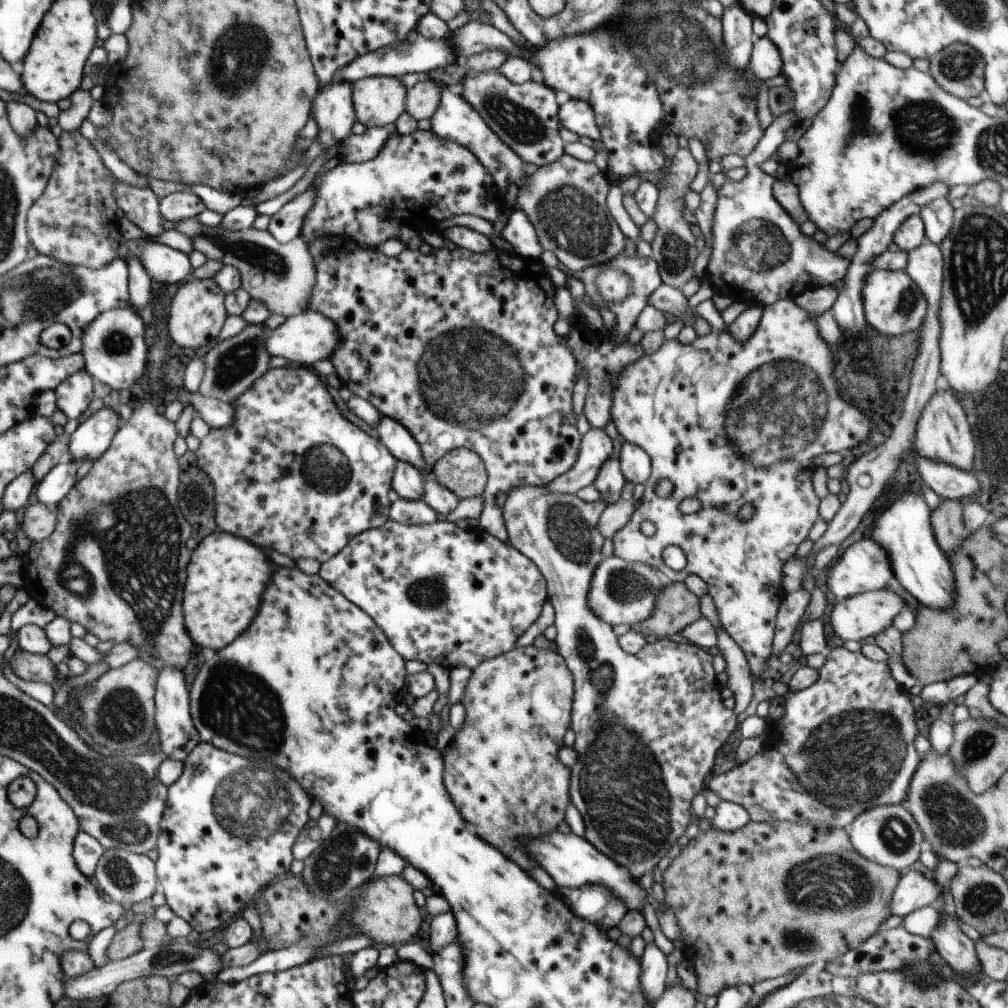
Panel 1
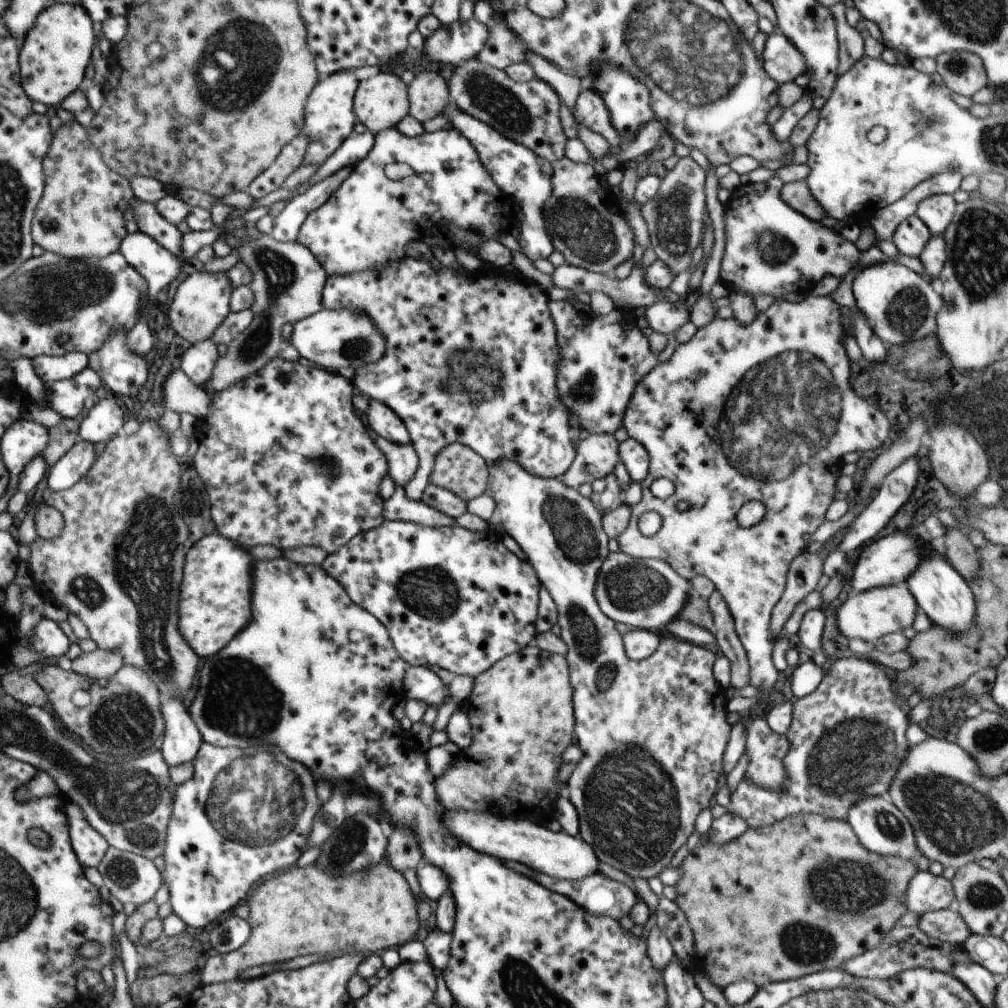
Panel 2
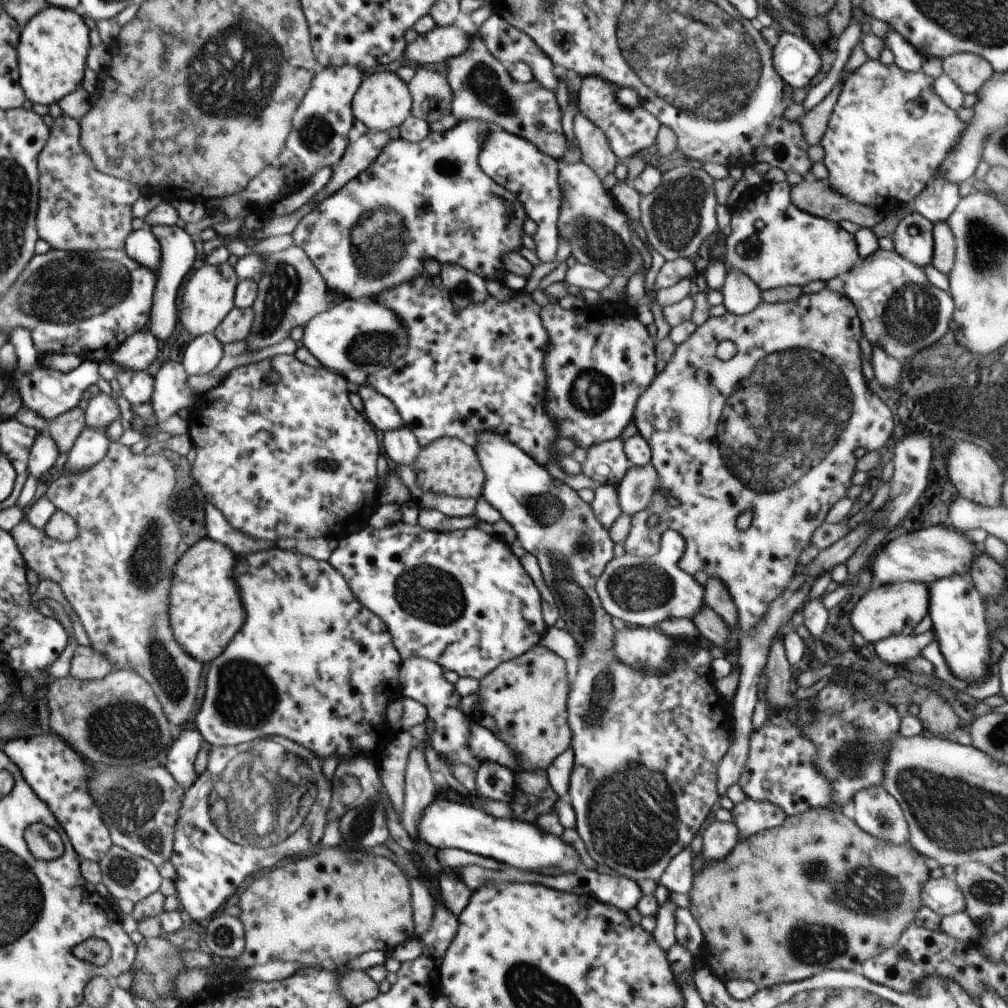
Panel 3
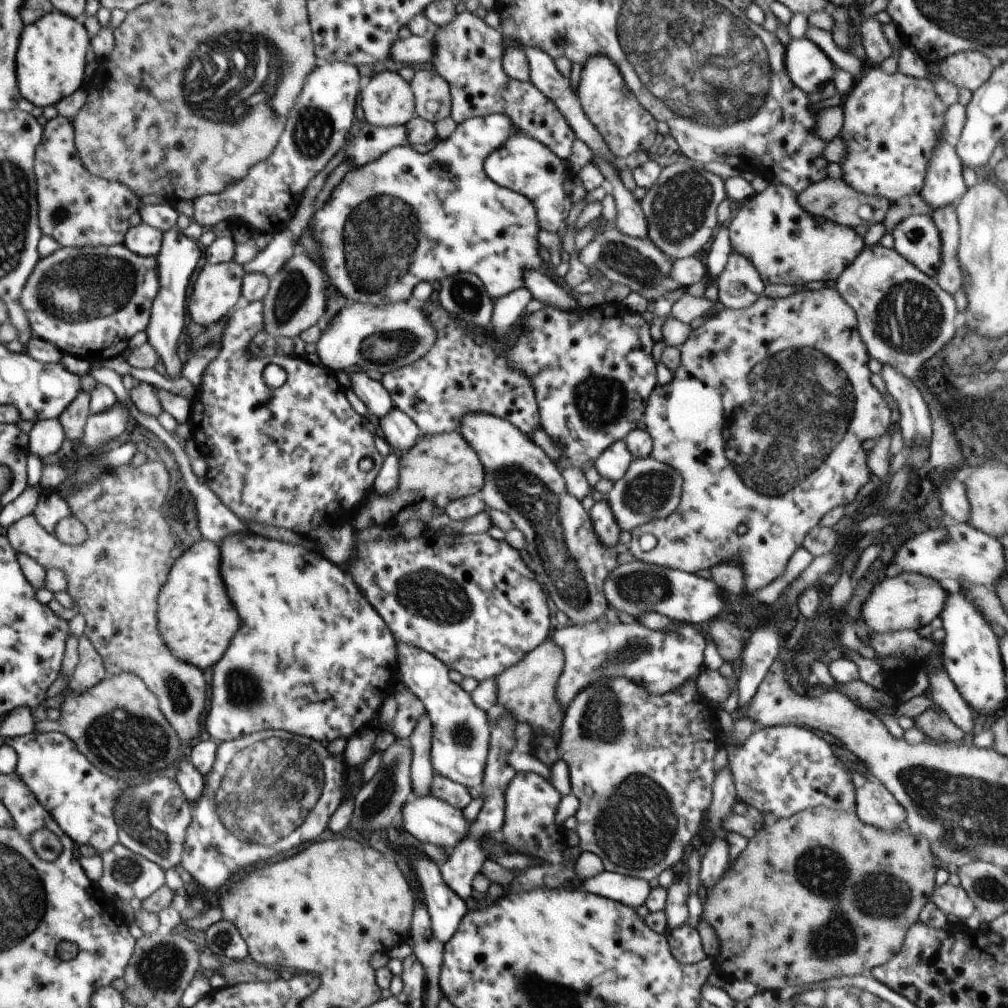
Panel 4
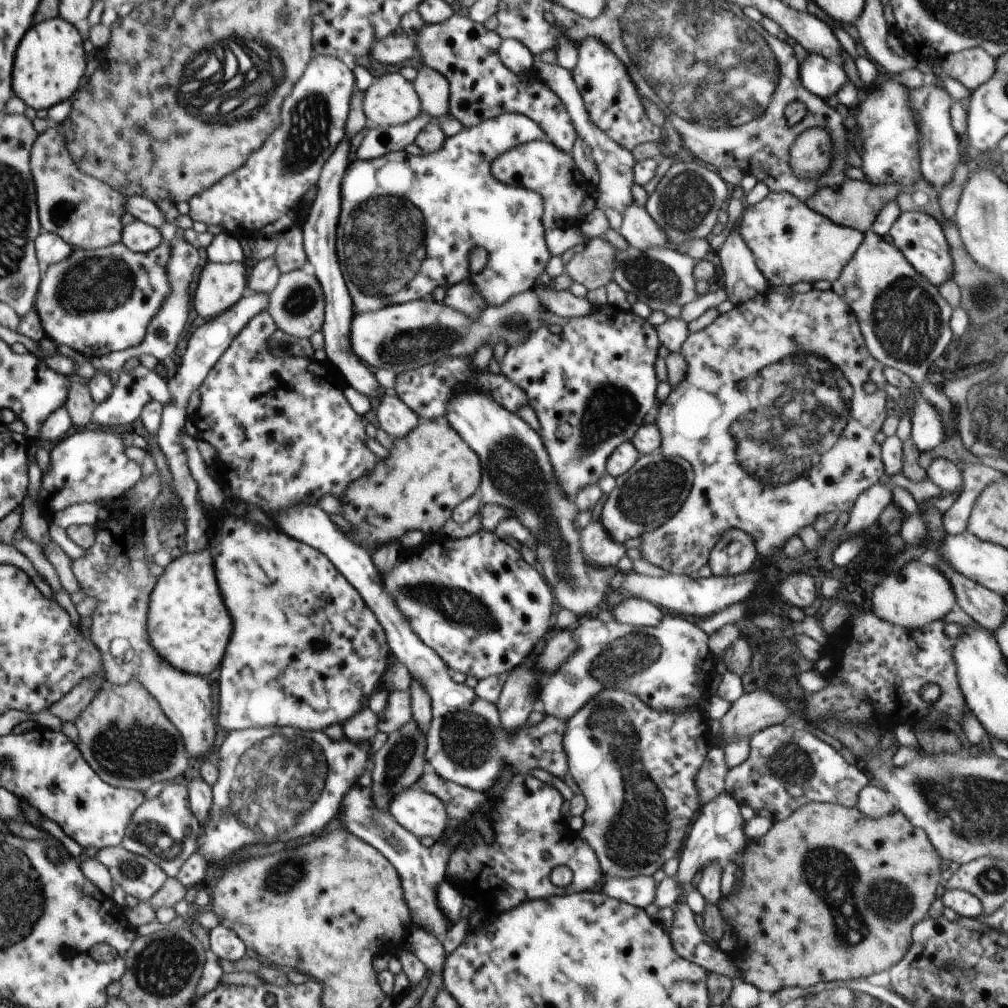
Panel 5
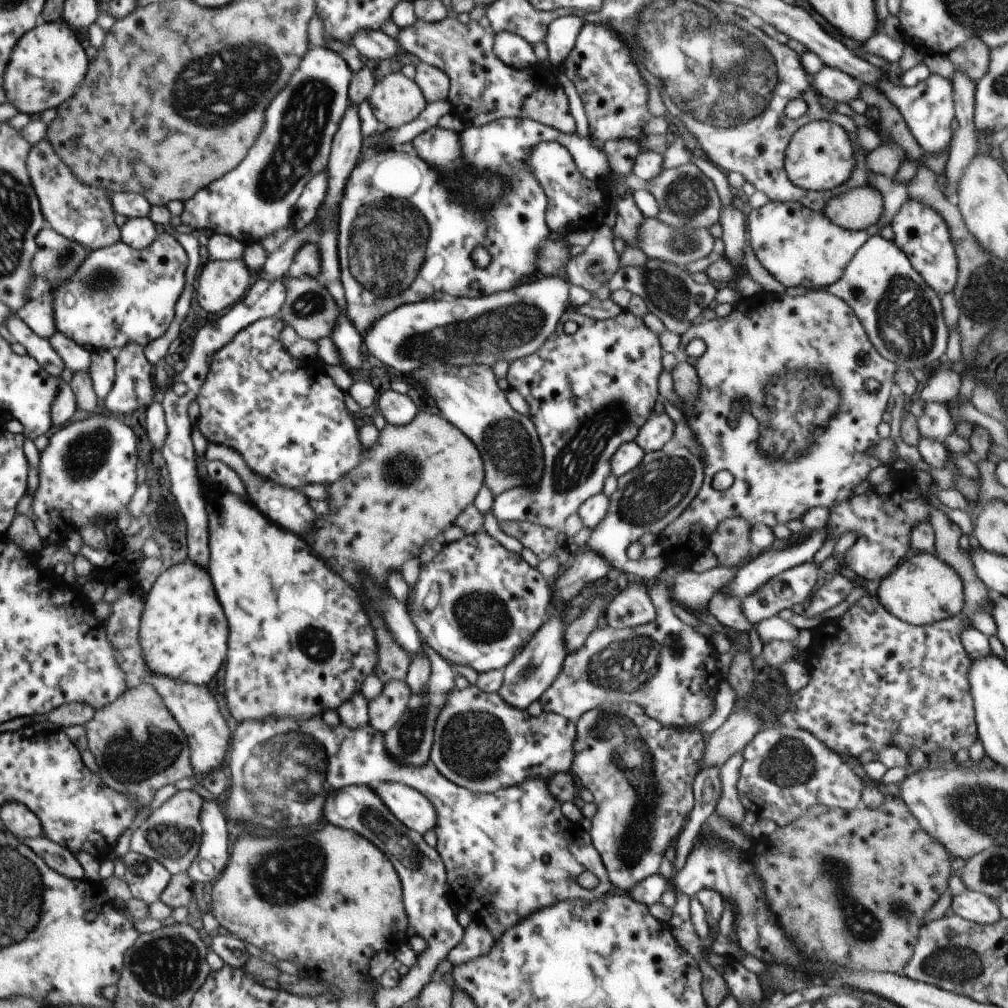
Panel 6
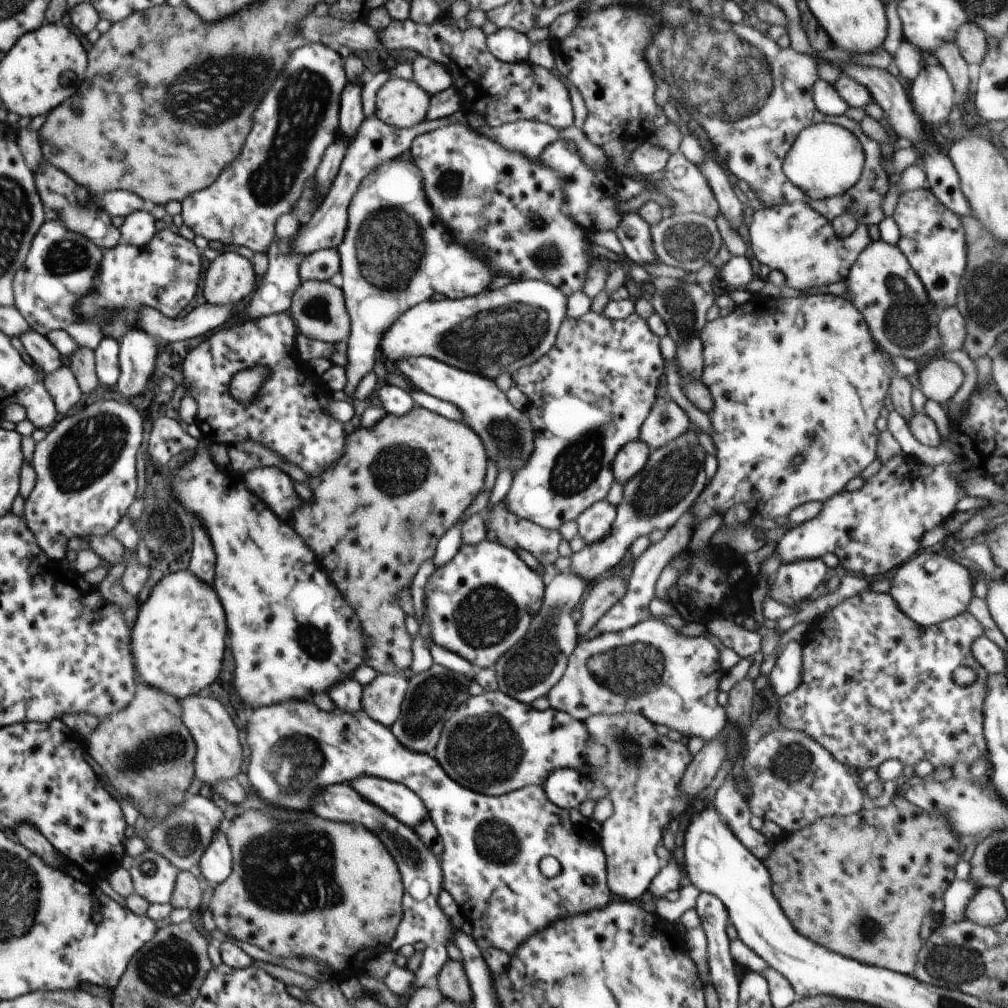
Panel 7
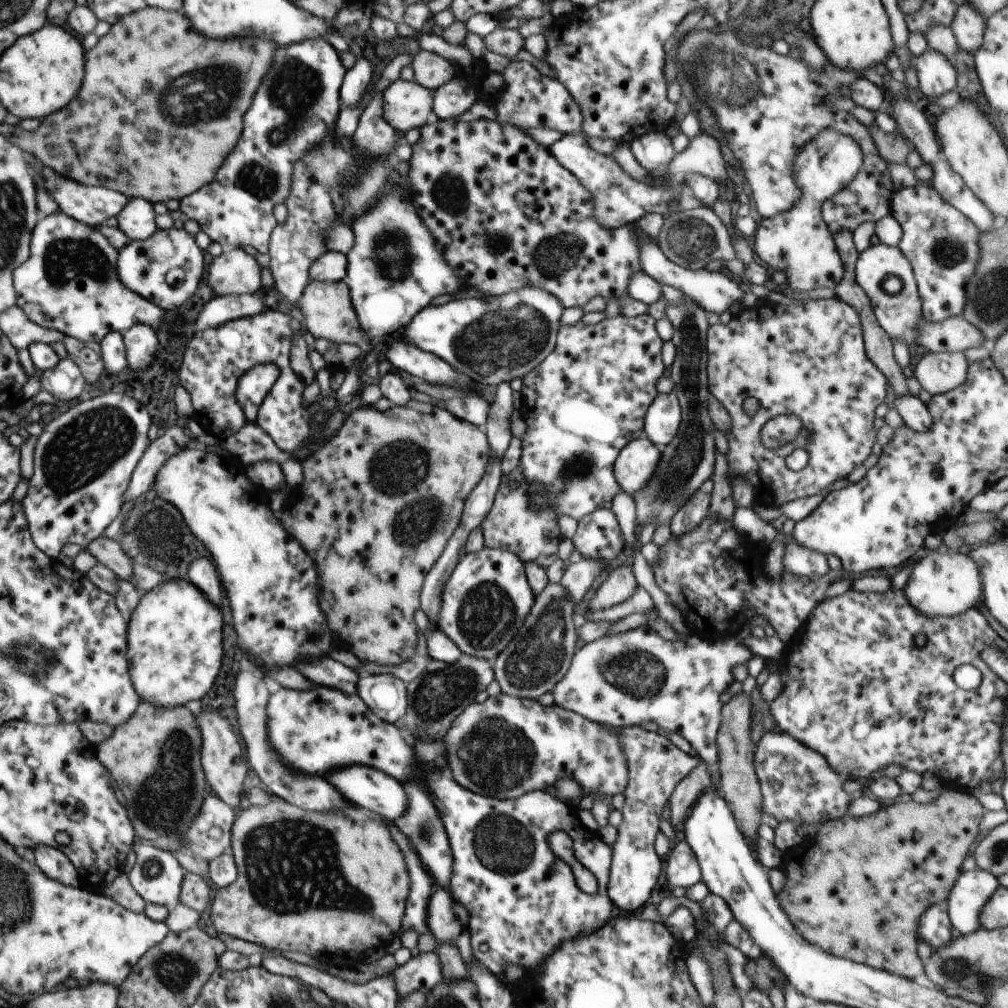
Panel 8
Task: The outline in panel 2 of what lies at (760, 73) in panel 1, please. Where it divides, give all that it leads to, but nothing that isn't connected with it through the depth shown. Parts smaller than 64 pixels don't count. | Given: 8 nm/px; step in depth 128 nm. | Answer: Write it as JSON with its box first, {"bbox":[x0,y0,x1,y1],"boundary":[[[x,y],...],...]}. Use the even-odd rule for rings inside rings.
{"bbox":[761,32,807,85],"boundary":[[[782,32],[768,36],[761,60],[766,72],[780,85],[794,83],[795,78],[807,72],[804,55]]]}

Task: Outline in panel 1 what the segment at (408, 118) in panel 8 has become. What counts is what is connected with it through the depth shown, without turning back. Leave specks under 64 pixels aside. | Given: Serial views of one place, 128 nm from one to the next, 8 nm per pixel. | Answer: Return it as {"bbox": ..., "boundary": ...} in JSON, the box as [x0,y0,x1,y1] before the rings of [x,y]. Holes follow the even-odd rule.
{"bbox":[351,77,407,128],"boundary":[[[364,77],[351,84],[357,122],[390,128],[405,111],[407,89],[399,77]]]}

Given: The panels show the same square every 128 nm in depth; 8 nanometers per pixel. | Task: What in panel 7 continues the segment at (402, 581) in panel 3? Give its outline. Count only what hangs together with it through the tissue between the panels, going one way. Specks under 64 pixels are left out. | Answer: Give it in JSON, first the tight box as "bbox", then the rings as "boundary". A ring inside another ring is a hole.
{"bbox":[424,539,543,669],"boundary":[[[484,539],[475,545],[462,545],[456,556],[437,568],[425,584],[424,615],[429,618],[433,642],[465,658],[470,664],[488,669],[509,648],[527,634],[532,617],[543,603],[542,578],[526,565],[516,551],[496,541]]]}

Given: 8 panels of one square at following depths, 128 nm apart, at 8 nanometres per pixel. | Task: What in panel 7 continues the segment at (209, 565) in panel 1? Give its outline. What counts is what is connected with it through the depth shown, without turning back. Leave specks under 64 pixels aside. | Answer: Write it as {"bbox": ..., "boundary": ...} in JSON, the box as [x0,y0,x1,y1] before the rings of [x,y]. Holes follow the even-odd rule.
{"bbox":[132,569,226,700],"boundary":[[[188,569],[167,574],[156,583],[150,596],[138,606],[138,616],[135,620],[134,627],[132,627],[132,652],[135,653],[136,679],[138,680],[138,683],[162,690],[176,697],[178,700],[187,698],[188,695],[198,695],[202,688],[205,688],[206,690],[206,686],[210,686],[210,684],[218,678],[218,674],[222,672],[222,660],[224,660],[224,652],[226,652],[224,642],[226,642],[226,618],[224,618],[224,608],[222,608],[218,596],[214,594],[212,586],[201,581]]]}

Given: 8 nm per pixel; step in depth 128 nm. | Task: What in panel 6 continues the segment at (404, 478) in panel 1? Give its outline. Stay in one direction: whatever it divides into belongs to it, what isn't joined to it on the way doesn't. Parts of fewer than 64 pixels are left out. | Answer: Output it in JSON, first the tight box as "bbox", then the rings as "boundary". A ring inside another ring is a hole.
{"bbox":[378,389,421,426],"boundary":[[[389,389],[380,395],[378,408],[386,421],[394,426],[408,424],[420,410],[421,404],[414,394],[402,394]]]}

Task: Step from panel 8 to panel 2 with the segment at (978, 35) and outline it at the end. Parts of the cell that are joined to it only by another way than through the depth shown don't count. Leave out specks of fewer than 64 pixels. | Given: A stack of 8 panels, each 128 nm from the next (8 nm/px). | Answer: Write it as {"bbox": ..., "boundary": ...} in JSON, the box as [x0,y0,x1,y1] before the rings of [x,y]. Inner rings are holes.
{"bbox":[936,51,989,97],"boundary":[[[952,51],[936,58],[937,73],[948,90],[971,97],[978,90],[989,87],[989,78],[983,60],[971,51]]]}

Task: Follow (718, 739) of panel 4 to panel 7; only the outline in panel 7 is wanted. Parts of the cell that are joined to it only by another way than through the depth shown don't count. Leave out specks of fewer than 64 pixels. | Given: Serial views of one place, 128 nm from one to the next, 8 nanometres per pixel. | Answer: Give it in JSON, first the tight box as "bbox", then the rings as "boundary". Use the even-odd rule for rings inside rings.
{"bbox":[584,714,693,902],"boundary":[[[598,714],[589,716],[584,722],[589,732],[589,742],[603,744],[607,748],[605,764],[591,769],[586,775],[592,780],[592,785],[603,785],[610,790],[614,807],[614,814],[601,824],[599,834],[607,860],[607,885],[613,898],[639,902],[640,896],[649,890],[652,879],[663,864],[656,855],[656,846],[662,840],[662,832],[674,827],[689,801],[679,791],[679,782],[688,765],[693,762],[693,756],[678,736],[658,734],[654,729],[655,724],[639,714]]]}

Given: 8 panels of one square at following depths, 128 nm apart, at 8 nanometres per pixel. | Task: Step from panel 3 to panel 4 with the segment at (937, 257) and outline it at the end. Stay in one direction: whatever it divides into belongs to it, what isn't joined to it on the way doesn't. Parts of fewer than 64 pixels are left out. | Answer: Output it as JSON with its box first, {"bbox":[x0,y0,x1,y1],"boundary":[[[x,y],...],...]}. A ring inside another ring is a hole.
{"bbox":[930,205,963,296],"boundary":[[[954,205],[937,208],[930,212],[940,231],[942,250],[941,265],[936,282],[954,296],[963,286],[961,268],[957,259],[959,247],[959,222]]]}

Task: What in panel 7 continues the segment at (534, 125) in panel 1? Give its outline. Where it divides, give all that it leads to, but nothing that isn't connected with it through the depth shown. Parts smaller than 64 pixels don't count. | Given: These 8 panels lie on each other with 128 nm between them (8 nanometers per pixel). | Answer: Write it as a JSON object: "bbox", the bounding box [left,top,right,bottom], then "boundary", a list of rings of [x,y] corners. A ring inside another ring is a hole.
{"bbox":[377,18,574,130],"boundary":[[[409,18],[403,21],[394,19],[386,28],[377,31],[377,37],[386,48],[410,48],[416,50],[420,55],[442,63],[451,74],[452,86],[461,94],[462,109],[484,115],[486,125],[499,127],[520,119],[548,123],[555,129],[561,130],[573,125],[574,110],[570,94],[564,83],[555,78],[549,70],[531,63],[529,60],[519,63],[505,63],[498,60],[489,51],[486,42],[487,36],[481,28],[470,27],[462,32],[452,20],[438,19],[438,22],[431,25],[421,25]]]}

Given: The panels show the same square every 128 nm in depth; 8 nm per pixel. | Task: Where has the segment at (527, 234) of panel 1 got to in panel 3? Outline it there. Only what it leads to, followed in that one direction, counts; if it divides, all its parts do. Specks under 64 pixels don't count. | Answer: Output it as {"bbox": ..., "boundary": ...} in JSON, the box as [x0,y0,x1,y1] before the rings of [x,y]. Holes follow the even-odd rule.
{"bbox":[479,127,563,264],"boundary":[[[495,127],[484,141],[479,160],[480,168],[492,180],[515,194],[517,200],[525,206],[529,218],[536,222],[538,228],[533,239],[537,256],[543,264],[556,264],[560,244],[557,224],[563,196],[559,185],[558,163],[558,160],[544,154],[529,140]]]}

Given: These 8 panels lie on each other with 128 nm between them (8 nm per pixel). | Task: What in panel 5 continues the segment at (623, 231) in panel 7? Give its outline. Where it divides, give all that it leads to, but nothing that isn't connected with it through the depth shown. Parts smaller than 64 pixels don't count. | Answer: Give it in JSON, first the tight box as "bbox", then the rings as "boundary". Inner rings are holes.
{"bbox":[533,56,636,215],"boundary":[[[539,56],[536,57],[533,64],[533,73],[537,74],[538,78],[544,81],[562,99],[572,119],[574,128],[577,130],[577,134],[583,138],[583,142],[586,142],[592,148],[592,158],[599,172],[599,182],[595,186],[599,194],[596,208],[603,211],[612,208],[612,210],[618,210],[623,215],[625,210],[635,202],[631,188],[635,185],[633,168],[636,160],[632,151],[621,147],[590,120],[580,91],[577,89],[576,83],[568,69],[562,68],[558,64],[545,63],[541,61]]]}

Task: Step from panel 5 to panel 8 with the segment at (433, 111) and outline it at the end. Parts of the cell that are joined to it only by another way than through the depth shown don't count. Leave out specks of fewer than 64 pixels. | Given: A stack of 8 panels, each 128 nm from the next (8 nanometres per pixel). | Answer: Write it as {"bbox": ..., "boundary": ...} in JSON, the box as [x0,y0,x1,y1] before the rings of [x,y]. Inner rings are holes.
{"bbox":[411,47,456,92],"boundary":[[[424,47],[414,55],[411,67],[415,74],[414,81],[432,92],[456,76],[451,62]]]}

